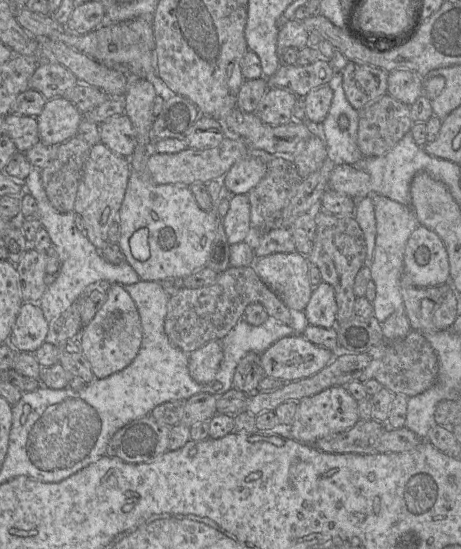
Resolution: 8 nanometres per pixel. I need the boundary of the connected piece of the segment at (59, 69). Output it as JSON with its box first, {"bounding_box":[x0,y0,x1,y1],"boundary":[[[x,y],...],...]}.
{"bounding_box":[28,61,78,100],"boundary":[[[44,61],[37,64],[28,86],[50,100],[63,96],[78,83],[76,76],[66,67],[56,62]]]}

